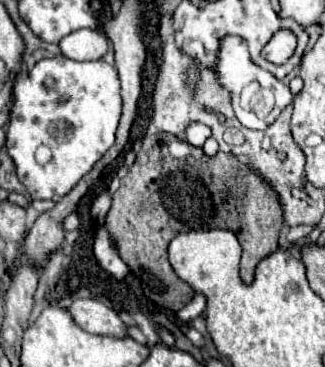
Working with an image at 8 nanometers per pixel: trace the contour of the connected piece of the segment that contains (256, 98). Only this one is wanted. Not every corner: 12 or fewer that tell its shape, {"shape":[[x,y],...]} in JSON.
{"shape":[[220,38],[214,76],[236,118],[266,130],[294,98],[252,62],[246,40]]}

